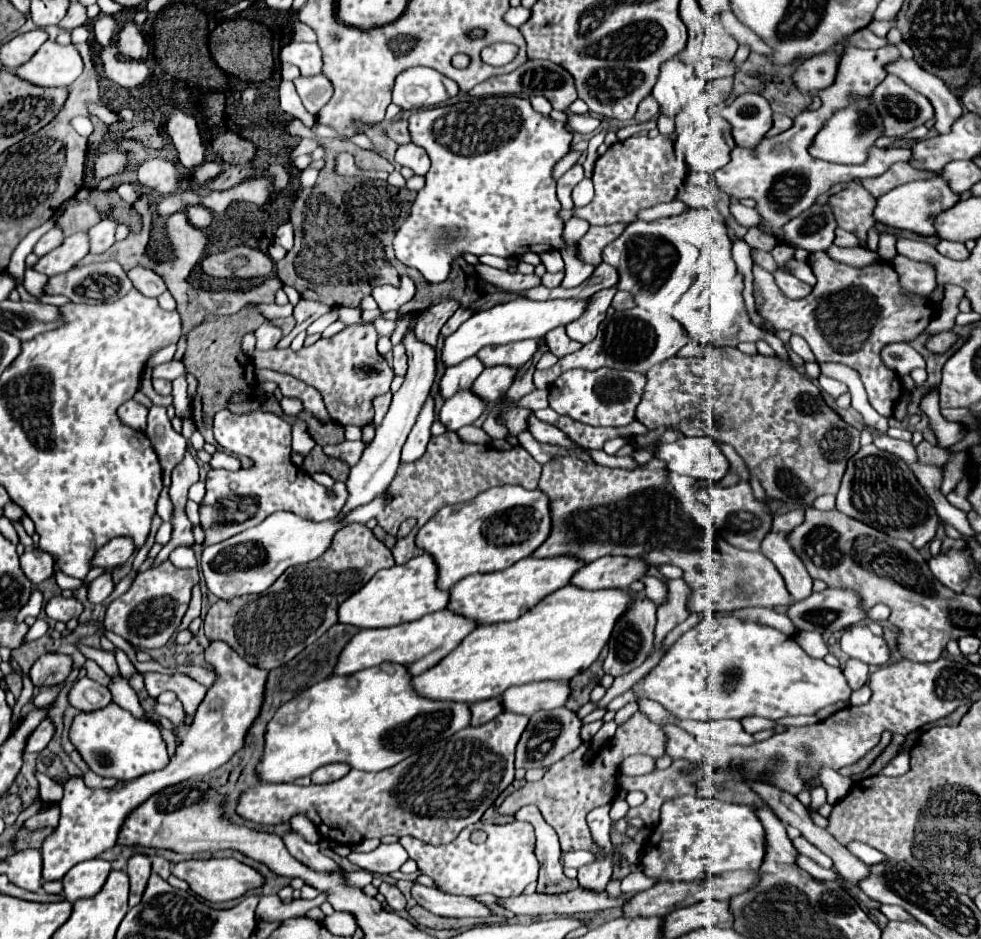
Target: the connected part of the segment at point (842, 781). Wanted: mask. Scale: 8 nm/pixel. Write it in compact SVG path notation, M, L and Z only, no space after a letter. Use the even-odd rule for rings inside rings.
M826 767L821 769L819 777L827 793L827 802L831 805L846 797L854 785L850 778L843 777L837 771Z

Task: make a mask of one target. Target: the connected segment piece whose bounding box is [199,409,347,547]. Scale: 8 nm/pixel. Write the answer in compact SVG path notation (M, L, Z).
M221 409L213 421L213 435L223 449L229 449L229 453L239 457L249 457L253 465L235 473L223 469L207 473L205 497L199 505L201 529L205 533L203 547L221 543L227 537L255 527L275 511L291 511L311 521L325 521L335 519L347 503L345 483L335 483L335 499L331 499L323 485L315 483L301 467L289 463L291 425L279 415L261 409L237 415L229 409Z

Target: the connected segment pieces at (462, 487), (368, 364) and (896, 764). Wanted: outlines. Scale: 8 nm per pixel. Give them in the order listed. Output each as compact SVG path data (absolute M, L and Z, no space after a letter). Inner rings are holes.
M443 433L439 437L431 437L429 447L419 461L399 467L393 483L389 485L391 493L393 495L399 493L399 497L391 499L387 511L377 517L379 525L393 537L397 537L399 525L405 519L411 519L411 517L417 519L417 525L411 529L411 533L403 539L397 539L395 547L391 549L395 563L403 565L409 559L423 553L415 545L415 535L417 535L419 527L425 525L441 507L471 501L479 493L483 493L491 487L499 487L499 485L521 485L525 489L537 489L541 469L543 469L543 465L537 463L531 457L531 453L523 447L515 447L511 451L497 451L489 445L461 443L457 433Z
M371 323L349 325L329 339L319 339L311 347L299 351L271 349L253 351L251 361L257 369L273 369L289 373L307 385L313 385L323 395L327 413L339 425L367 425L373 419L373 399L385 395L395 377L387 361L377 353L377 331Z
M901 751L895 761L889 761L889 765L885 765L879 773L881 775L887 775L887 777L897 777L897 775L903 775L909 771L909 753Z

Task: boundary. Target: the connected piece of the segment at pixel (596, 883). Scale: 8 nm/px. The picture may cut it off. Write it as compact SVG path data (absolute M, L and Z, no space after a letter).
M611 855L597 857L593 865L579 867L579 887L587 887L589 891L605 891L605 885L611 877Z

